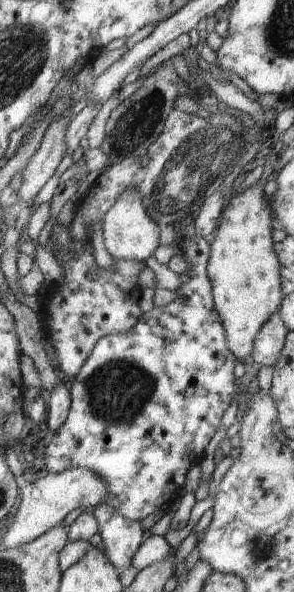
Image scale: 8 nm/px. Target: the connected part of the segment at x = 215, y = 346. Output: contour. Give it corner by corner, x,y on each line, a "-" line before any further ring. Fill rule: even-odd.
195,234
181,238
180,243
184,252
183,256
189,265
189,282
182,284
174,291
176,293
174,301
170,301
166,306
155,306
154,309
140,315
141,320
130,331
106,335
94,345
93,351
86,359
82,369
69,381
71,405
66,421
64,421
62,427
58,427
56,433
52,433
52,436
47,437
47,446
44,449
46,454
44,459
46,460
46,467
49,473
62,472
63,470
70,469
70,467
82,467
82,469
90,469
98,477
102,477
102,481
106,481
106,485
108,485
108,495
106,495
104,503
112,505
118,513
122,513
130,521
140,522
150,514
167,510
172,503
172,499
176,499
184,493
185,476
192,467
192,459
196,453
203,450
203,446
210,443
214,434
221,427
222,417
230,407
234,387
236,387
235,381
237,379
234,376
233,370
238,361
230,353
228,347
226,347
224,329
222,323
220,323
218,313
214,309
211,282
207,277
210,245
204,237
198,237

